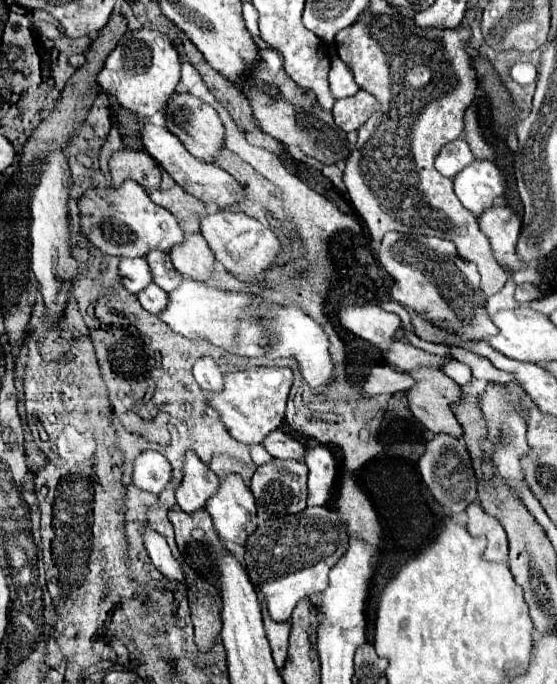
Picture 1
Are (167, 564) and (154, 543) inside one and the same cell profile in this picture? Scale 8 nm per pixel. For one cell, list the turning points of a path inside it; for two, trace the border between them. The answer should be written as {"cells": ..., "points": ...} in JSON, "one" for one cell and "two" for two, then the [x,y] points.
{"cells":"one","points":[[162,552]]}

